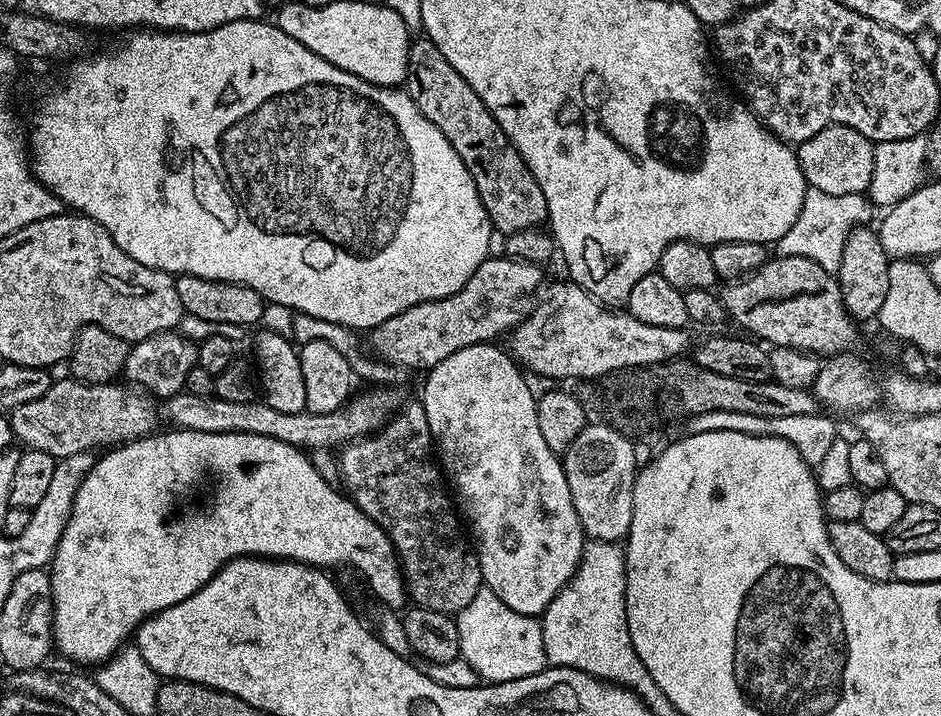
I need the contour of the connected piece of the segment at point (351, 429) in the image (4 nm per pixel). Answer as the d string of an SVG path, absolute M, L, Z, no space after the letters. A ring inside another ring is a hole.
M380 390L378 394L368 392L365 396L357 395L349 399L344 407L335 412L309 412L298 414L282 414L282 410L274 410L274 406L261 402L259 399L250 402L226 402L217 396L195 396L182 391L177 396L169 396L163 401L162 416L169 420L171 427L186 432L249 432L262 434L268 438L278 438L290 446L301 450L308 448L332 448L343 446L361 436L371 436L373 432L384 427L393 415L391 391Z

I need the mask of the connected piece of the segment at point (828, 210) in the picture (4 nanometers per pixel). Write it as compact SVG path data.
M805 187L802 210L798 210L794 226L790 226L790 230L786 230L786 234L776 241L775 255L810 258L810 262L818 262L822 270L835 274L842 262L846 238L863 221L860 220L864 216L863 203L861 194L822 194L822 190Z

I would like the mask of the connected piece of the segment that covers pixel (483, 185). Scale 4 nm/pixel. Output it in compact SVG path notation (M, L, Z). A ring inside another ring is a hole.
M416 38L411 41L406 91L424 117L446 134L446 142L454 146L466 170L470 170L470 178L474 178L482 206L497 233L539 229L547 221L548 207L542 186L538 186L534 174L530 174L526 162L510 138L506 138L494 114L490 114L482 98L470 90L470 82L466 82L466 78L462 78L446 58L442 58L442 50L438 50L432 40Z

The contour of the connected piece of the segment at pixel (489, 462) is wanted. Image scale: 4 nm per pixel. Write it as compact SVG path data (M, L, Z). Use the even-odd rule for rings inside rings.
M492 342L466 346L462 350L450 354L450 358L442 358L442 362L438 362L438 366L427 369L425 376L428 377L424 380L422 403L426 410L426 422L430 426L434 448L438 453L439 467L450 485L455 507L458 509L459 515L466 521L467 531L474 541L476 557L480 559L481 581L494 594L498 594L498 598L502 598L502 602L506 602L506 606L510 606L510 610L518 610L518 614L540 618L550 606L552 599L572 581L572 576L575 574L577 566L580 565L580 559L584 553L586 537L582 530L582 522L578 522L578 510L574 510L574 502L570 498L570 486L564 477L561 457L552 452L550 446L546 446L546 442L542 438L542 430L538 430L537 399L530 394L525 373L522 371L521 365L517 364L505 349L504 353L502 349L496 347L500 346Z

